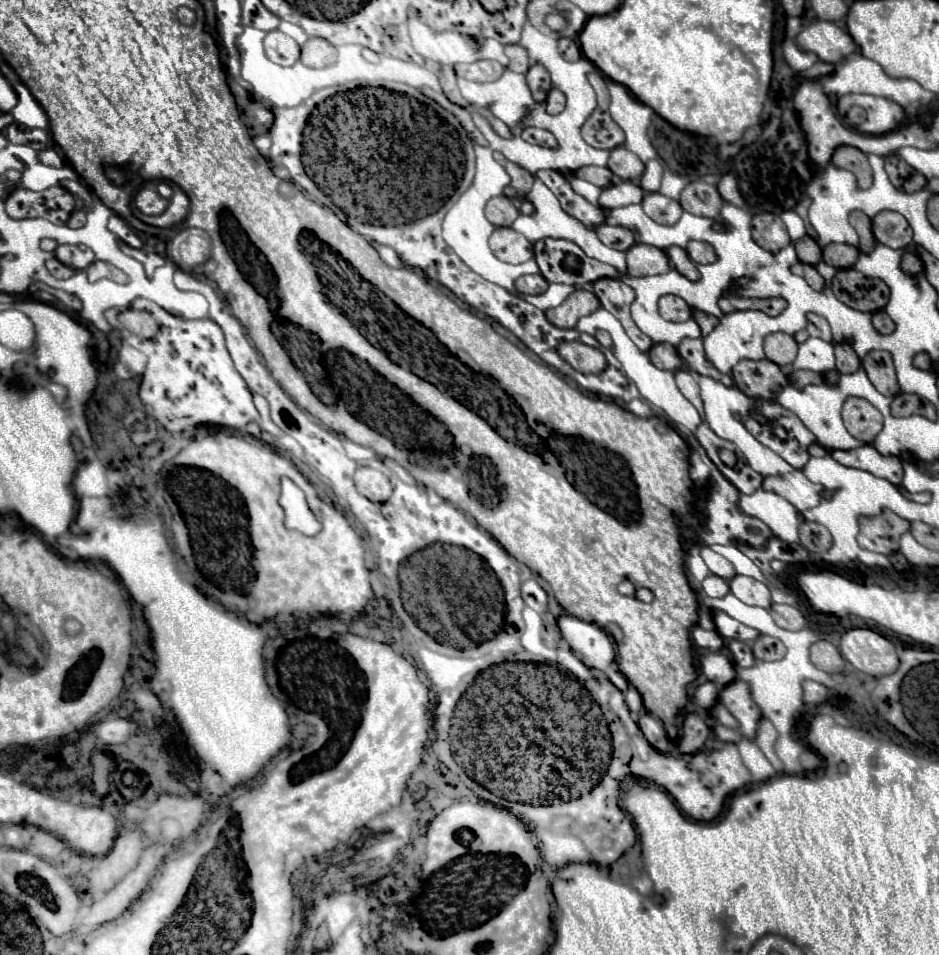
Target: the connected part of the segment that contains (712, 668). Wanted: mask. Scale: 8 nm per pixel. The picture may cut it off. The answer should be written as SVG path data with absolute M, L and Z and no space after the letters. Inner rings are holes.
M721 643L721 649L715 649L713 653L707 653L705 657L699 657L699 665L703 675L717 683L719 687L729 685L735 679L735 665L731 661L731 657L727 655L725 643Z

